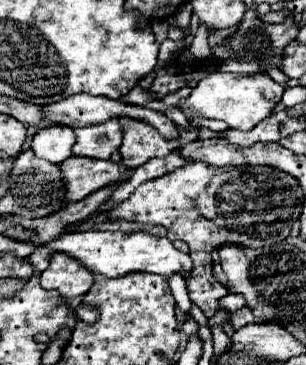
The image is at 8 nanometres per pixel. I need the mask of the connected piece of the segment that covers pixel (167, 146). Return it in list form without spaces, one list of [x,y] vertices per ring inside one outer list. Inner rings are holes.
[[[123,116],[121,126],[123,126],[123,144],[119,152],[123,156],[123,164],[127,164],[129,168],[139,168],[151,158],[165,158],[167,154],[179,150],[183,144],[199,140],[197,128],[187,130],[178,127],[179,136],[175,140],[169,140],[163,138],[151,124],[143,120]]]

